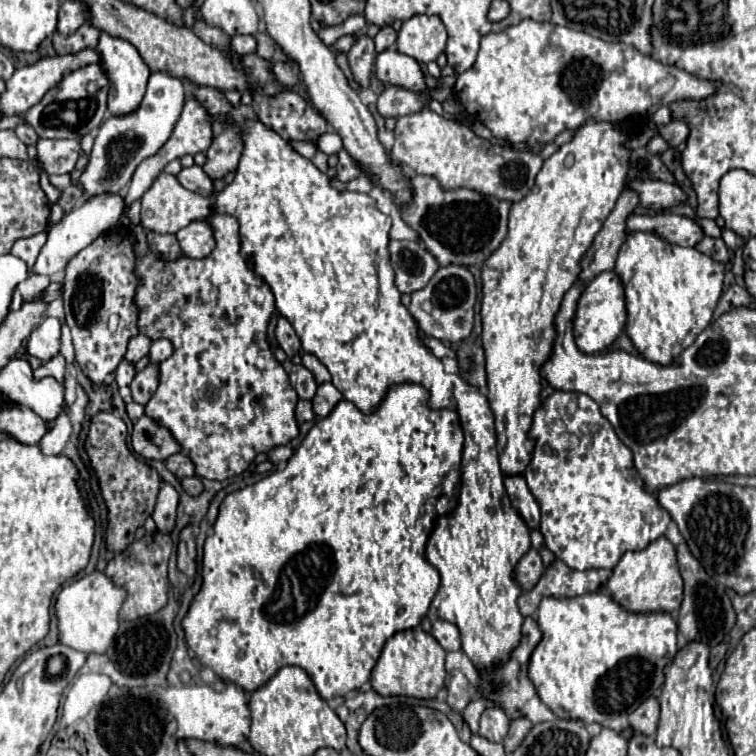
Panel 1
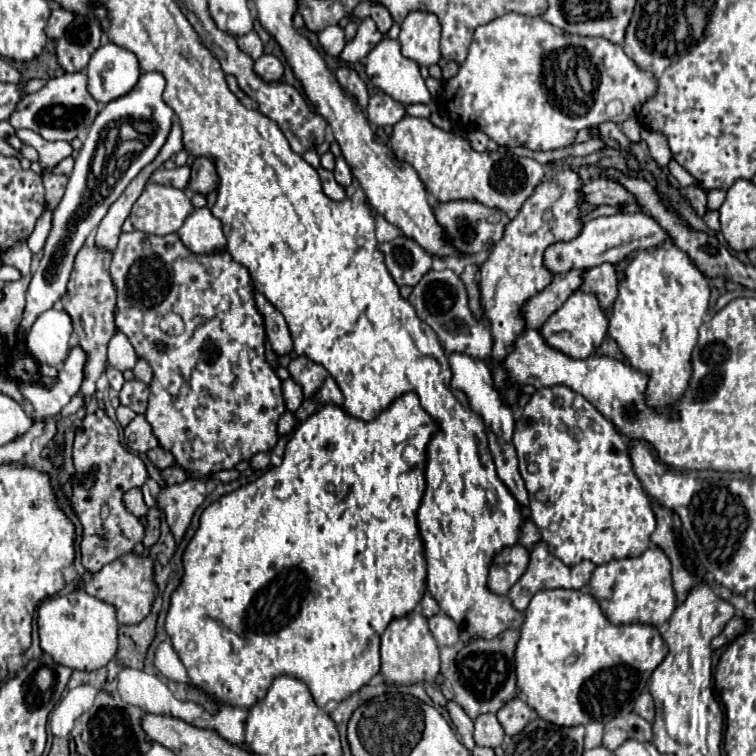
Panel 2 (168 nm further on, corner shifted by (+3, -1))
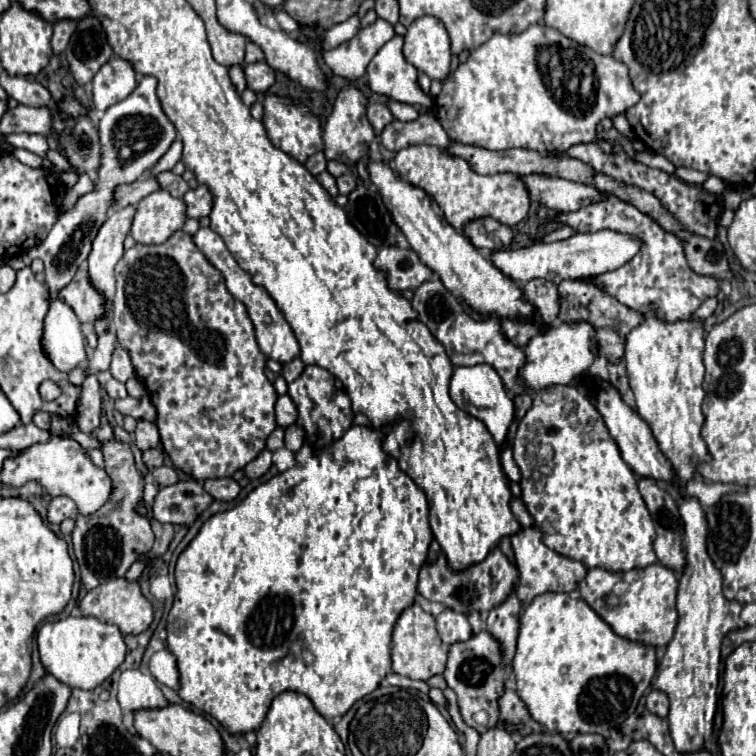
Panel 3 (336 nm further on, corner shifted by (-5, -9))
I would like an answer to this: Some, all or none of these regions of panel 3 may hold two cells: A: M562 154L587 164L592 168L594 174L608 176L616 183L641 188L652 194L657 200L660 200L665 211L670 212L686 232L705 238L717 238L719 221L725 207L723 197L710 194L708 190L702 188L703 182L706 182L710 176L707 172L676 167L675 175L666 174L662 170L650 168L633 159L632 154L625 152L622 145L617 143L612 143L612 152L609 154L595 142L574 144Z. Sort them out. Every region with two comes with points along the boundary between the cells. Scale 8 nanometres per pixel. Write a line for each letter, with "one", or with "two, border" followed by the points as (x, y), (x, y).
A: two, border (674, 175), (689, 184), (701, 185)

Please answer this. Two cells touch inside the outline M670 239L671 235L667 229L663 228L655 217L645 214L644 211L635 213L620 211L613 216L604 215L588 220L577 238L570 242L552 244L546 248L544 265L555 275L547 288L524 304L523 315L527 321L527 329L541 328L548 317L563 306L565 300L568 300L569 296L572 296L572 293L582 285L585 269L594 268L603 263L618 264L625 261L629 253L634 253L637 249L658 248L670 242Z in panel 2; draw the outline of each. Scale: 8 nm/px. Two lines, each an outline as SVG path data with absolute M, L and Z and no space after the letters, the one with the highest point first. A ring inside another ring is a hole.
M620 211L613 216L599 216L584 223L580 236L570 242L552 244L544 252L544 265L553 274L569 272L572 269L590 269L603 263L612 265L625 261L629 253L637 249L658 248L670 242L671 235L659 221L644 211L629 213Z
M572 269L569 272L554 275L552 283L540 294L524 304L523 315L527 329L539 329L548 317L563 306L565 300L580 288L585 269Z

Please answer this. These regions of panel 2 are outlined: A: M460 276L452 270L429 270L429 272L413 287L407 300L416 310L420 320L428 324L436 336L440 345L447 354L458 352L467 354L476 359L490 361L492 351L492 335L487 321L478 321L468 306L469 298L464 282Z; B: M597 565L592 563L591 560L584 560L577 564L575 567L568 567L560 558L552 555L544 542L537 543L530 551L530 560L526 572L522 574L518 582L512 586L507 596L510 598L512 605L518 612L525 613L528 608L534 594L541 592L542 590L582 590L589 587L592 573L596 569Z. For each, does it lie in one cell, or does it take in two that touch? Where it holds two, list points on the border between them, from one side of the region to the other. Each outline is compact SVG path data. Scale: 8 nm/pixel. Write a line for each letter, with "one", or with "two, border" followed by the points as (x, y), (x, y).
A: one
B: one

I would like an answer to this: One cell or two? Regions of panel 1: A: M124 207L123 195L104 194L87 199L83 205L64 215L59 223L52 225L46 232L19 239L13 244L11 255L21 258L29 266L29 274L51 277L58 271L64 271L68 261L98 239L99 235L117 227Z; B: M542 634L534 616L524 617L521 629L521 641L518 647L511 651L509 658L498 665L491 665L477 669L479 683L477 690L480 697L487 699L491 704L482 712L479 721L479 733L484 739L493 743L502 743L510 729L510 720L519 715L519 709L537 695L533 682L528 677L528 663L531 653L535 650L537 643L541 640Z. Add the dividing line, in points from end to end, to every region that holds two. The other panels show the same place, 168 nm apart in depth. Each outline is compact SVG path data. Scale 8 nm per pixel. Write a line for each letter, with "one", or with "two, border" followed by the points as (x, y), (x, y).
A: two, border (47, 231), (46, 241), (29, 267)
B: two, border (491, 705), (498, 706), (510, 719)

